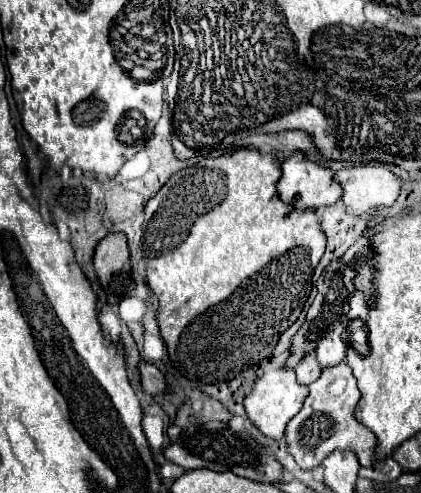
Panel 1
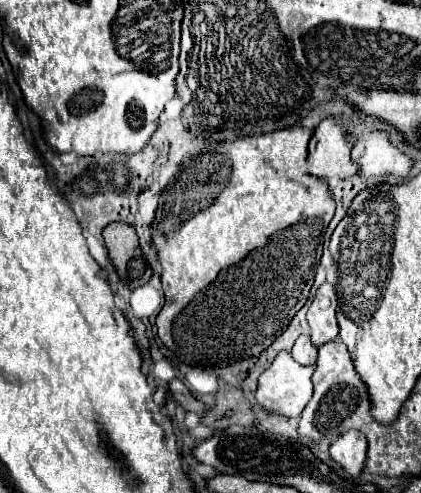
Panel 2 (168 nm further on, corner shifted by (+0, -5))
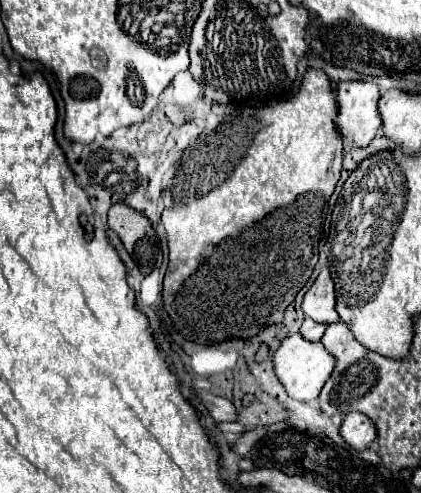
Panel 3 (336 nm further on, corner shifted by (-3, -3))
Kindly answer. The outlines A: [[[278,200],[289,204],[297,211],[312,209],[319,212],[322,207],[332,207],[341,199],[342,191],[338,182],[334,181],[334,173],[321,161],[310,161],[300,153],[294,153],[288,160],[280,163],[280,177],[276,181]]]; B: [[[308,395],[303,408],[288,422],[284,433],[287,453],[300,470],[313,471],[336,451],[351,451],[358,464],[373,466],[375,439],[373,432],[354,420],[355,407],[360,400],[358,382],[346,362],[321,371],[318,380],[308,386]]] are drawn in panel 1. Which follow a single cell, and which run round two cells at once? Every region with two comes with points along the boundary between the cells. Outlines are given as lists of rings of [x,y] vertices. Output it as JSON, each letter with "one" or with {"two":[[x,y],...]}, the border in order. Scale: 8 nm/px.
{"A":"one","B":"one"}

